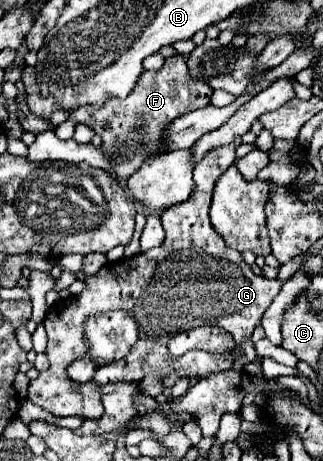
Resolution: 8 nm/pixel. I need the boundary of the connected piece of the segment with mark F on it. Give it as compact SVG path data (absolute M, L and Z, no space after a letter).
M175 54L171 58L165 58L165 64L157 72L143 72L137 80L137 88L127 98L109 98L101 108L77 108L67 122L59 124L55 134L59 138L71 138L75 126L81 122L89 128L93 128L101 138L103 138L103 148L105 152L119 164L115 174L117 178L129 178L145 158L157 154L157 146L163 138L165 126L187 112L193 112L197 108L205 108L211 100L213 90L209 84L201 80L193 80L189 76L189 66L187 66L187 56Z

